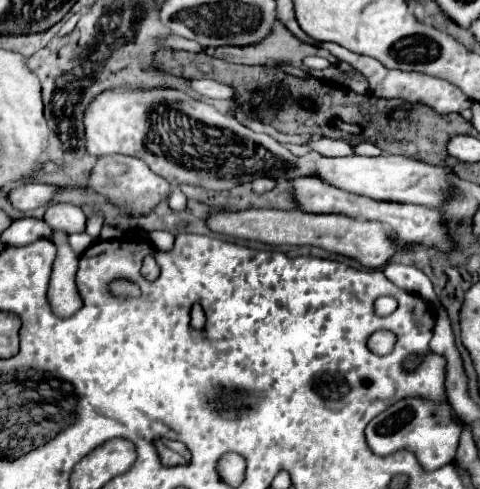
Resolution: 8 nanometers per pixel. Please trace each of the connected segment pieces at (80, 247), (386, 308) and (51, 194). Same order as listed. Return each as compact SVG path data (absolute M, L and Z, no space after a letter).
M80 233L80 235L70 235L68 241L70 241L70 247L74 249L74 253L76 253L76 255L82 255L82 253L92 245L94 239L88 237L86 233Z
M392 296L378 297L376 305L374 305L374 309L376 309L378 315L390 315L396 307L398 307L398 301Z
M44 183L20 185L8 195L10 203L20 211L32 211L36 207L46 207L54 201L54 197L56 197L56 187L44 185Z

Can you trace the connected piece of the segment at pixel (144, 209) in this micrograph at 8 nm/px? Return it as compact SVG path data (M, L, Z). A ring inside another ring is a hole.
M128 155L98 157L88 177L88 189L108 197L128 217L146 217L158 203L162 203L168 197L166 179L152 173L144 161Z

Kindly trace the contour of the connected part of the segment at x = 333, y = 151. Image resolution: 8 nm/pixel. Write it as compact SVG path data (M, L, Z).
M310 137L310 141L306 143L306 147L310 151L316 151L320 155L328 155L328 157L338 157L338 155L348 155L352 153L350 145L344 141L334 141L328 137Z

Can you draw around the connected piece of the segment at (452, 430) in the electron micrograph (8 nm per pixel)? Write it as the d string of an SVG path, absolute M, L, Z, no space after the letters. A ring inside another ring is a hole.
M404 397L376 415L366 425L366 443L374 455L386 457L396 451L412 451L426 471L434 471L454 461L462 425L456 423L448 401L426 401L424 397Z

